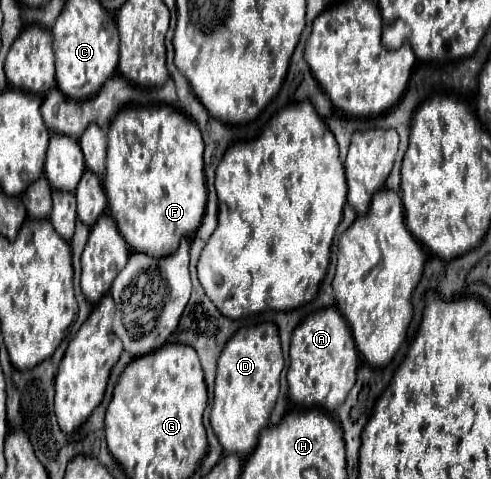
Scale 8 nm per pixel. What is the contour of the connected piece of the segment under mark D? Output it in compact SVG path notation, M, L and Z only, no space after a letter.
M274 323L242 327L226 343L218 361L214 405L210 413L210 423L224 447L224 453L236 451L236 455L246 457L256 449L260 431L268 425L280 391L282 367L282 347Z

